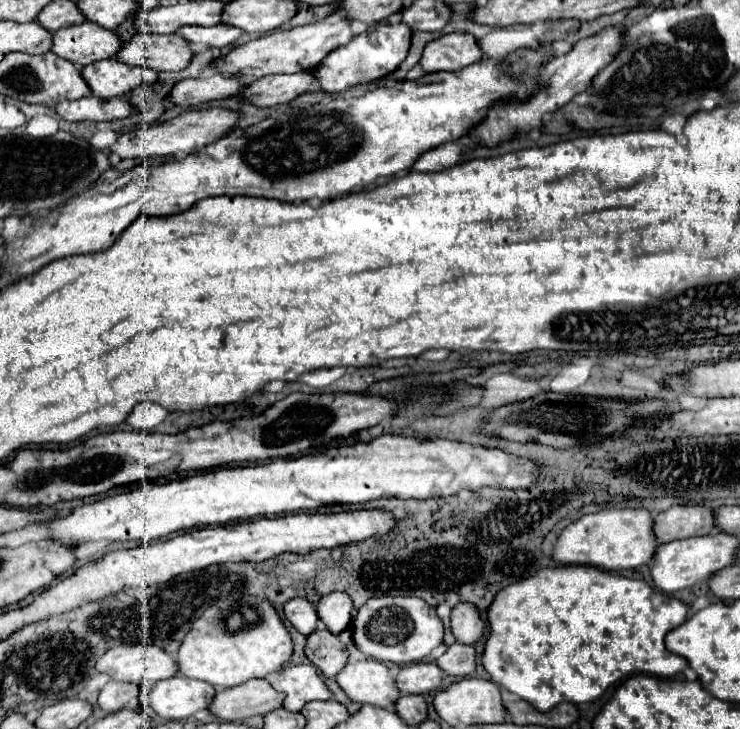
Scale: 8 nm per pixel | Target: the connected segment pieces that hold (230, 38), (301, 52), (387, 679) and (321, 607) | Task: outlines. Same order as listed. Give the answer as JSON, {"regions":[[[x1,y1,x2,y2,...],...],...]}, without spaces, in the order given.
{"regions":[[[215,25,215,27,183,27,179,33,191,41,191,43,205,43,207,47,231,47,243,31,239,27,227,27,227,25]],[[333,13,325,19,315,19,309,25,293,27,289,31,273,31,265,37,243,43,243,45,231,49,225,57,217,59,217,71,223,75,237,75,239,73,239,75,259,79,263,75,315,69,327,53,335,51,337,47,343,47,353,37,355,37,355,33,351,31,351,21,347,21,347,17,343,17,341,13]],[[375,659,347,663,347,667,337,675,337,683,353,701,363,705,369,703,395,709,395,703,401,697,391,669]],[[329,593,319,599,317,613,319,613,319,619,327,625,327,629,339,635,341,631,349,629,355,607,347,593]]]}

